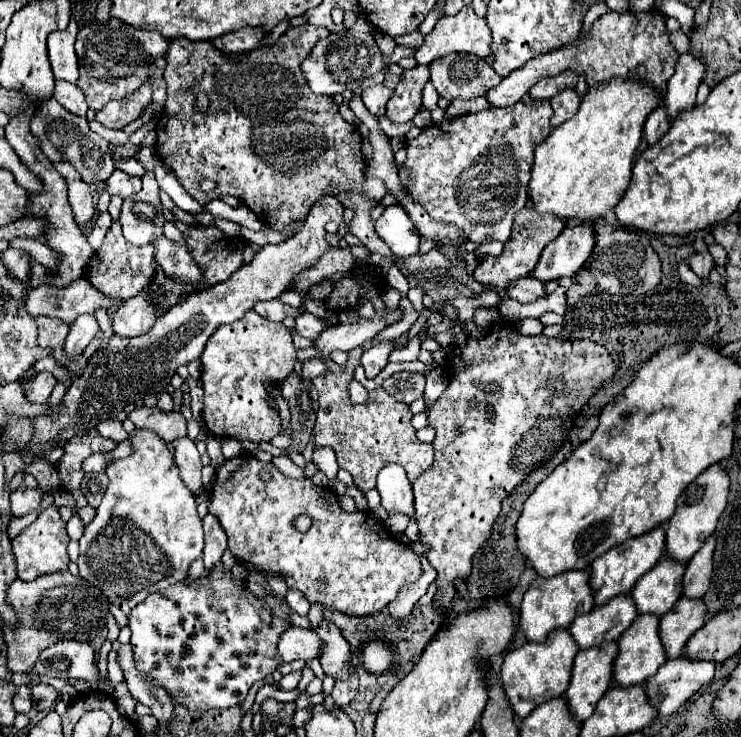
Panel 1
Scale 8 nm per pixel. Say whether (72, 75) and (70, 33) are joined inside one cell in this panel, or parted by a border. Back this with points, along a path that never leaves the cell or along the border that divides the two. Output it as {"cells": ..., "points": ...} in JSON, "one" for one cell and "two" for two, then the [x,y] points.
{"cells":"one","points":[[66,54]]}

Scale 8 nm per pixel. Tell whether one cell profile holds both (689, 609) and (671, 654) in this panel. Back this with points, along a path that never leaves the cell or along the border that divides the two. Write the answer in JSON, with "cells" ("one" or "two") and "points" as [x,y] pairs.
{"cells":"one","points":[[681,632]]}

